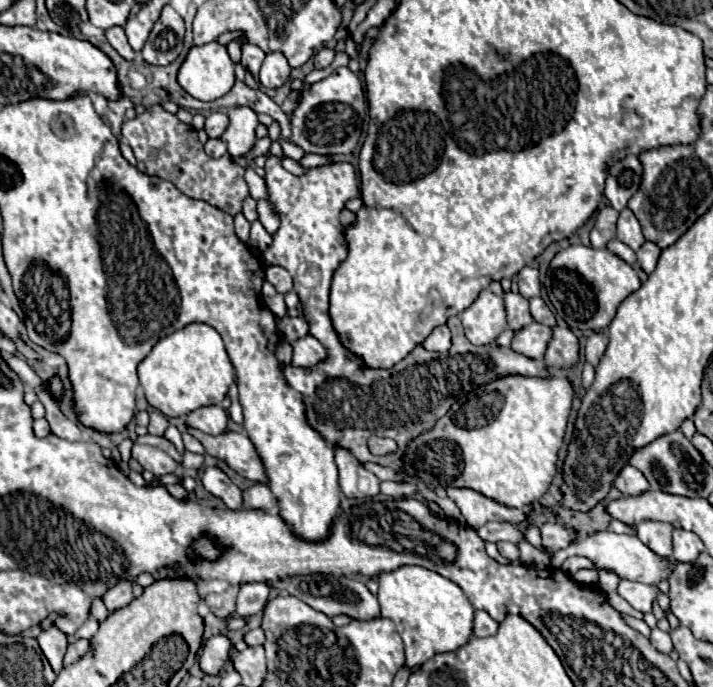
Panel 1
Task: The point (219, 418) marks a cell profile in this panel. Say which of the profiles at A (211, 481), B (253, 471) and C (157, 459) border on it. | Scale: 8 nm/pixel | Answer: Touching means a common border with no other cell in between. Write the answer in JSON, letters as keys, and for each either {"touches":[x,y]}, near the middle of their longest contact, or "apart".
{"A":"apart","B":{"touches":[205,432]},"C":"apart"}

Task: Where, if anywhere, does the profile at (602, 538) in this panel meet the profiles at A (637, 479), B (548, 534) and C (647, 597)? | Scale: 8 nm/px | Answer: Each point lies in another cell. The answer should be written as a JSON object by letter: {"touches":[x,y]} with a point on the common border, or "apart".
{"A":"apart","B":{"touches":[567,544]},"C":{"touches":[639,581]}}

